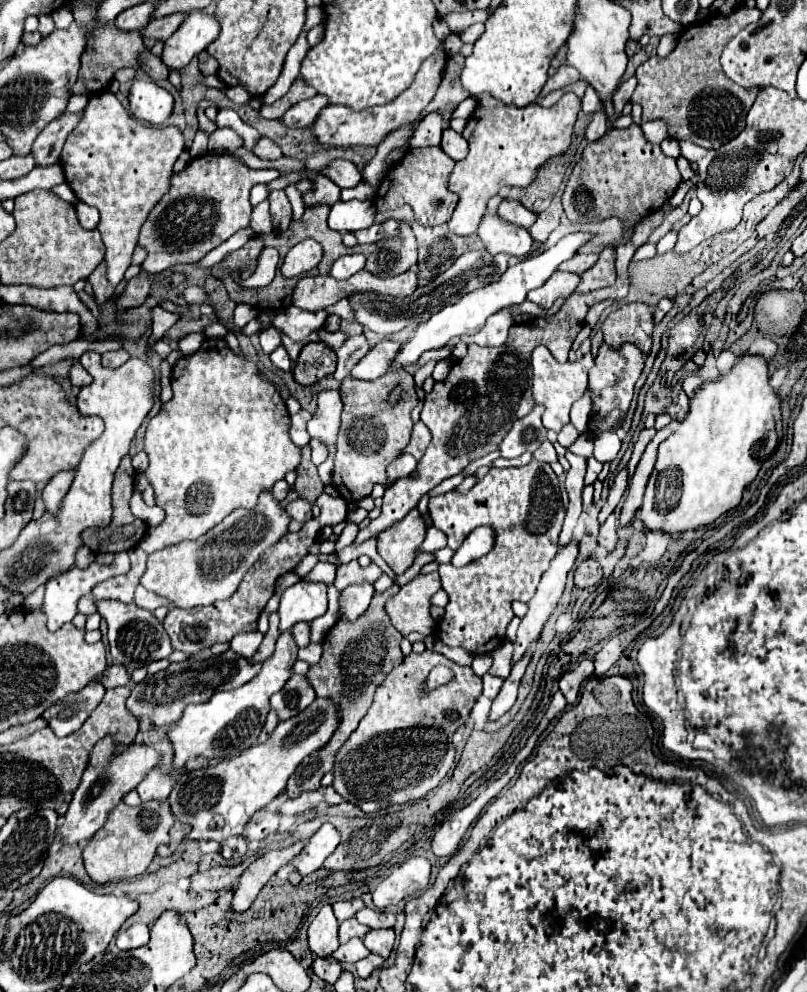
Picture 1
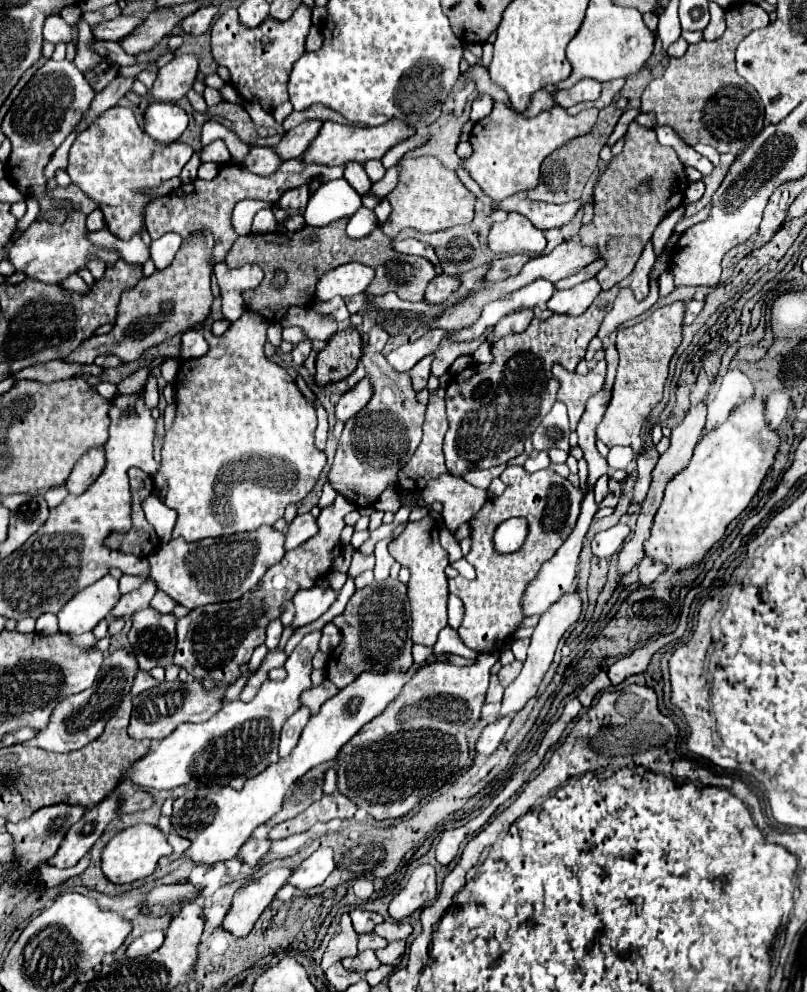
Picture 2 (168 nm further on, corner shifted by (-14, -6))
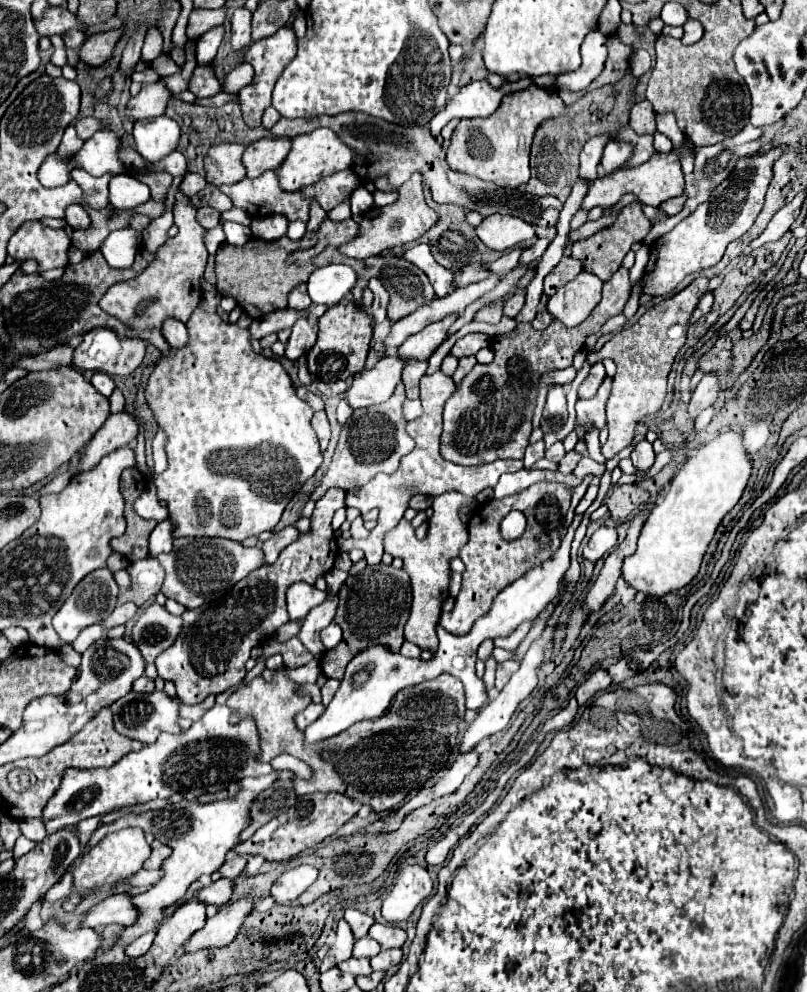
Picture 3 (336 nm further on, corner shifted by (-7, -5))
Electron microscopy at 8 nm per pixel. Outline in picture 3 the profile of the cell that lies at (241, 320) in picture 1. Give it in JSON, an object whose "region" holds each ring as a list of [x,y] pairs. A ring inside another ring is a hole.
{"region":[[[209,290],[209,292],[203,294],[201,310],[197,310],[197,314],[193,314],[193,318],[189,318],[189,322],[187,322],[187,330],[189,330],[189,338],[191,338],[189,346],[185,350],[171,350],[169,358],[161,358],[157,362],[149,382],[147,382],[147,388],[145,388],[147,402],[149,402],[149,406],[155,414],[157,424],[165,430],[165,434],[169,438],[167,446],[165,446],[169,466],[163,474],[151,476],[151,482],[157,488],[159,500],[163,500],[169,508],[169,518],[175,524],[173,538],[181,538],[181,536],[219,536],[219,538],[229,538],[229,540],[241,542],[249,536],[259,536],[261,532],[277,526],[287,502],[317,472],[317,468],[323,462],[323,456],[321,456],[321,450],[317,446],[317,436],[313,434],[313,428],[311,428],[313,408],[305,400],[297,398],[289,374],[285,372],[285,368],[277,360],[265,358],[265,356],[253,352],[251,334],[249,334],[247,328],[239,328],[237,324],[227,324],[217,316],[215,308],[219,306],[219,300],[221,300],[221,294],[217,290]]]}

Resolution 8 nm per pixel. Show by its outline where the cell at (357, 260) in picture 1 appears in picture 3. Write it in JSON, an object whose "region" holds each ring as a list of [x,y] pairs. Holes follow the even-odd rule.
{"region":[[[327,264],[317,268],[307,282],[313,304],[339,304],[355,286],[357,274],[345,264]]]}

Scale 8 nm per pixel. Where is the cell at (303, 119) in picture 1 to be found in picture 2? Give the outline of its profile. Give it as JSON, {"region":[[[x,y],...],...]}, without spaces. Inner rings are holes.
{"region":[[[308,121],[308,123],[302,123],[302,125],[290,129],[282,137],[282,141],[274,147],[276,153],[280,155],[280,159],[284,159],[284,161],[298,159],[308,149],[312,139],[318,135],[320,127],[322,127],[322,121]]]}

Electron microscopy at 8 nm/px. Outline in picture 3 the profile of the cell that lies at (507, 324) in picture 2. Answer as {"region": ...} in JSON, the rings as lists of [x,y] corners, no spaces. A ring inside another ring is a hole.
{"region":[[[521,292],[521,294],[515,294],[509,302],[505,302],[505,306],[503,306],[503,316],[515,318],[515,316],[519,314],[519,310],[523,308],[523,300],[525,300],[525,294]]]}

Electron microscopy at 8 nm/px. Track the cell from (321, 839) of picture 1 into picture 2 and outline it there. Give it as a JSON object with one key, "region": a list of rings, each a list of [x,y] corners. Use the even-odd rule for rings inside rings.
{"region":[[[320,847],[314,851],[308,859],[300,863],[300,867],[290,875],[288,883],[296,889],[312,889],[318,887],[326,881],[326,877],[334,871],[334,859],[332,859],[332,849]]]}

